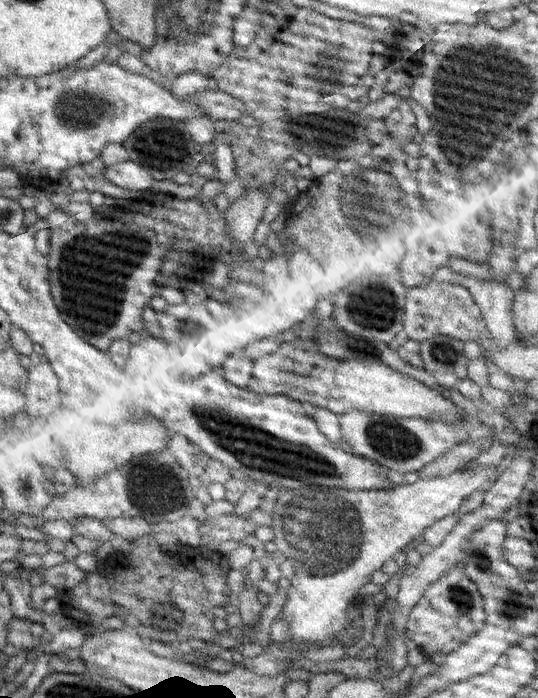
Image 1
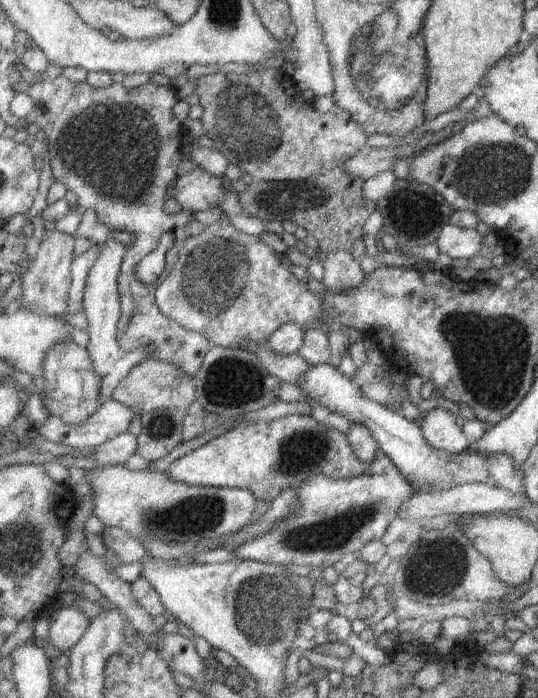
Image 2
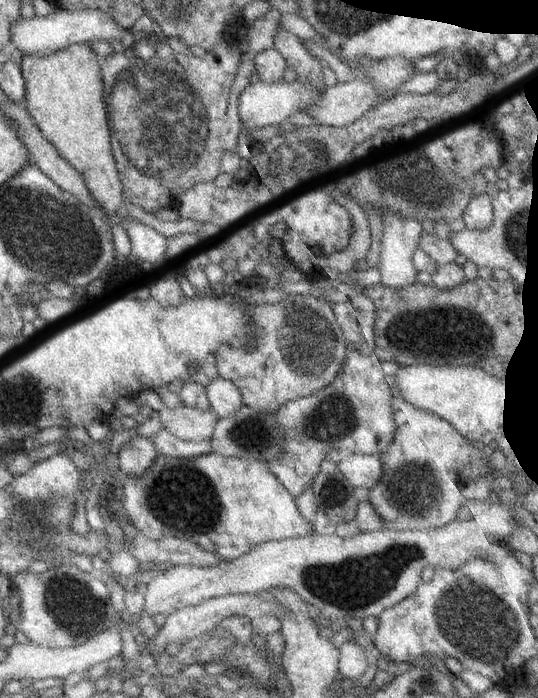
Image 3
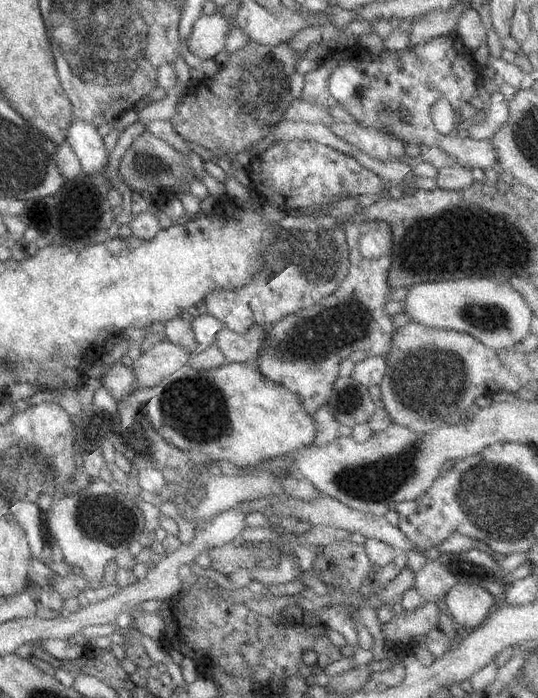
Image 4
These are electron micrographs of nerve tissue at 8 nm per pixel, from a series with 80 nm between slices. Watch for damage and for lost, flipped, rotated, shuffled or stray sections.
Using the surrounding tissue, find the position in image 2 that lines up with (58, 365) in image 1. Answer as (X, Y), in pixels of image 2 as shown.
(528, 443)

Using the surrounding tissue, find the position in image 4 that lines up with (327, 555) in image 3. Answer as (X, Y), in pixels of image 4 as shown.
(346, 454)

